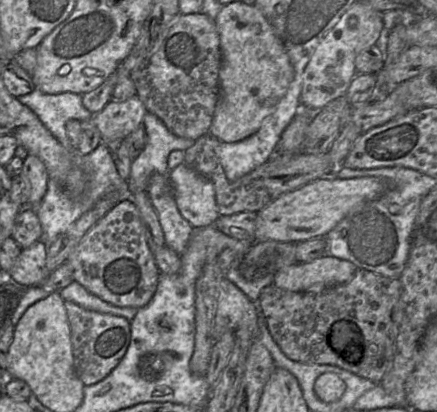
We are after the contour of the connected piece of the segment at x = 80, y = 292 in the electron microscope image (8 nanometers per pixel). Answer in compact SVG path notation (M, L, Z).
M75 280L64 289L61 289L59 293L64 301L74 302L90 311L121 316L128 321L131 321L138 311L135 307L114 306L90 293L84 286Z

